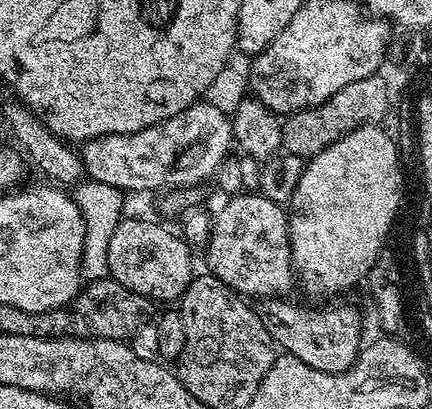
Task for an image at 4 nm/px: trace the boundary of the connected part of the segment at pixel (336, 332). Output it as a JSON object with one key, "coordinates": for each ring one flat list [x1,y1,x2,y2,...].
{"coordinates":[[266,298,263,299,259,303,258,306,258,313,260,316,260,319,262,320,262,324,266,328,266,332,273,340,273,343,283,353,286,354,292,354,297,358,298,360,302,360,302,364,310,364,310,368,318,368,318,372,330,372,331,374,344,374,346,371,351,368,353,364,356,362,356,357,359,356,361,349,362,349,362,341,360,342,360,314,358,311,355,310,352,306,332,306,329,308,329,310,303,310,300,306,295,306,294,303,288,302,292,300,285,300,284,298]]}

